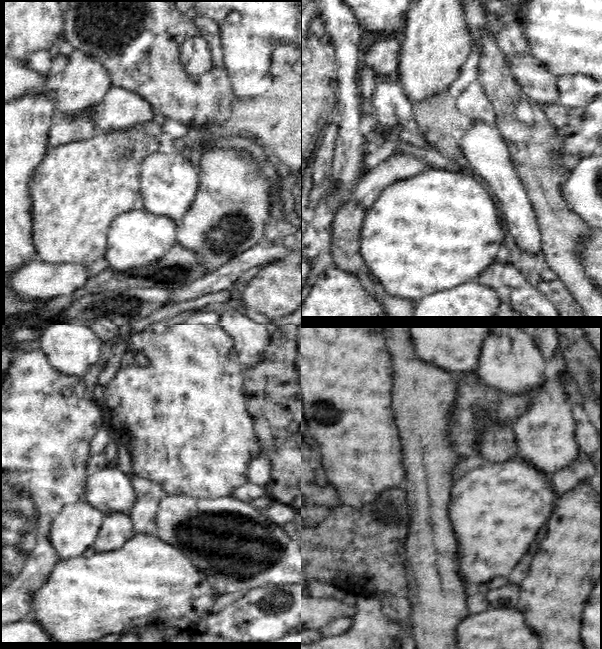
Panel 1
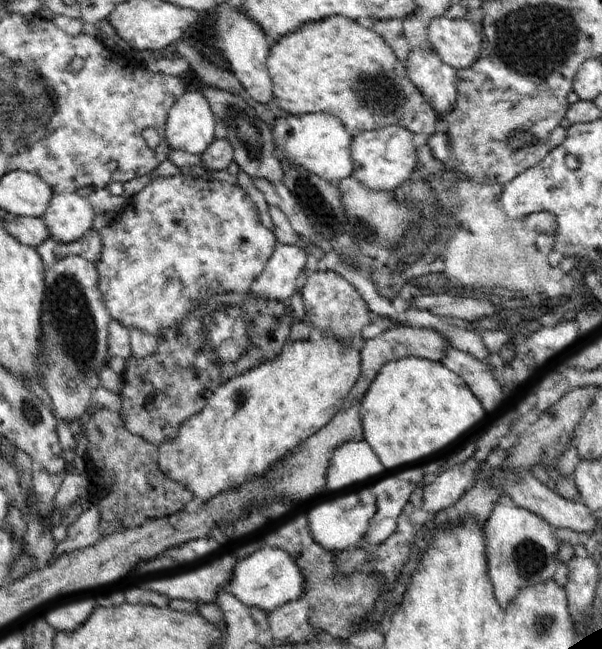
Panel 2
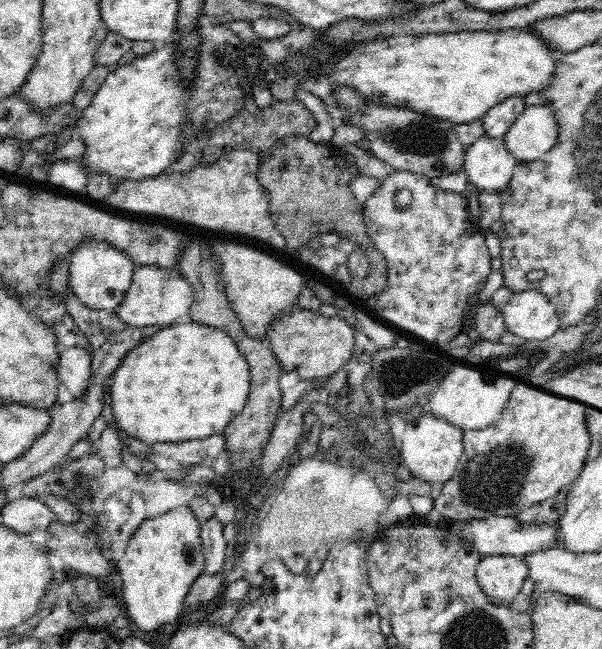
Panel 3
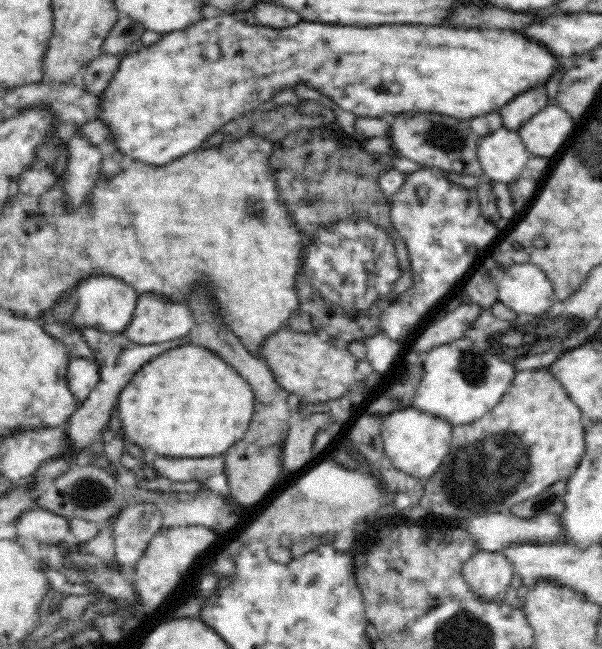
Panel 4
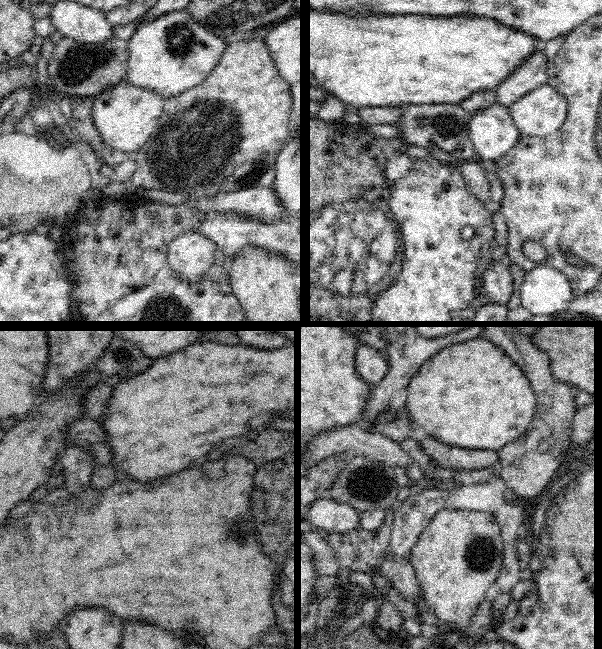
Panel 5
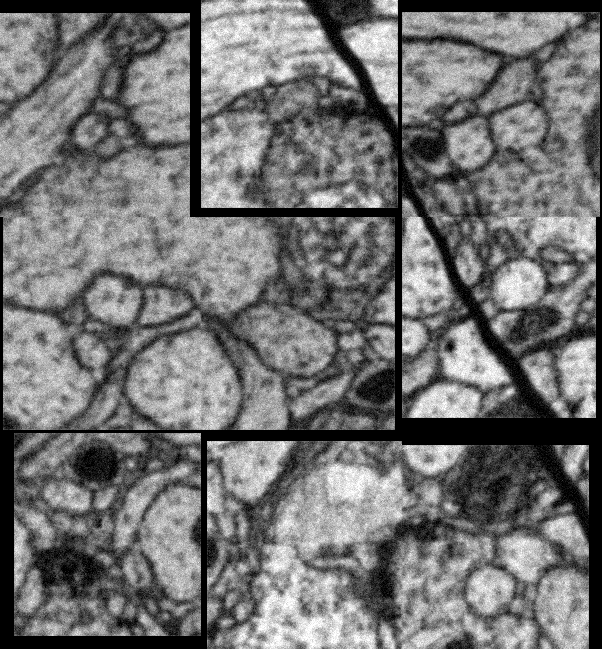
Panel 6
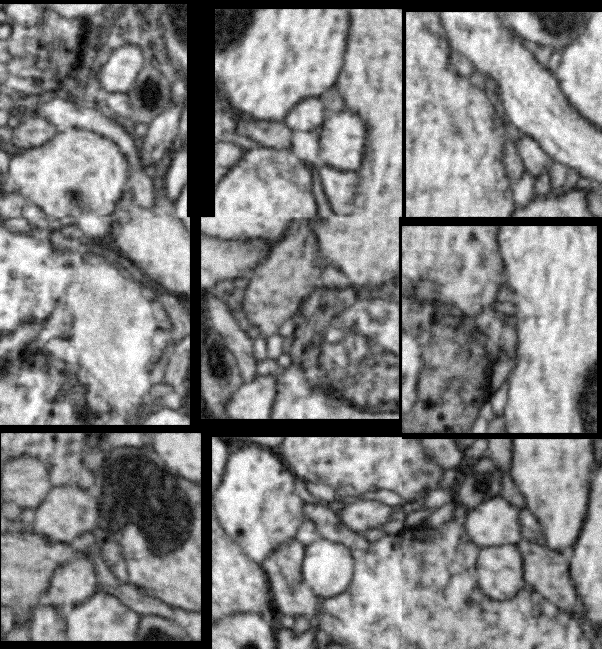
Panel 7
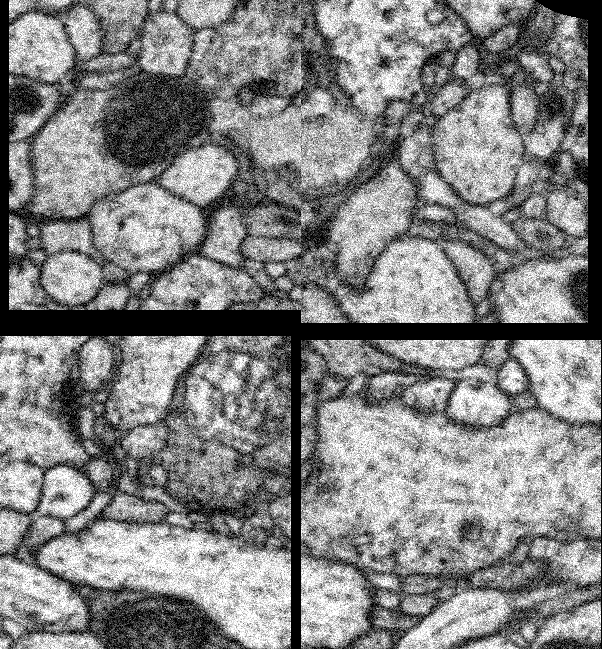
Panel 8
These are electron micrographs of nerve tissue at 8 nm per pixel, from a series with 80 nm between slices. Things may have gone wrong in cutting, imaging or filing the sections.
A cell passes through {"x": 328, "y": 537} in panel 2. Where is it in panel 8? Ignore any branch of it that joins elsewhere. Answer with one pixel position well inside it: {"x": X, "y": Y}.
{"x": 474, "y": 400}

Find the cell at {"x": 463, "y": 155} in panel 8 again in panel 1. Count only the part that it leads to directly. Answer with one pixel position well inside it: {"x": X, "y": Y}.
{"x": 436, "y": 40}

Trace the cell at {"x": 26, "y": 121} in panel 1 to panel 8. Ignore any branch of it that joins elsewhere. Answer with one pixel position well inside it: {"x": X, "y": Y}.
{"x": 34, "y": 45}

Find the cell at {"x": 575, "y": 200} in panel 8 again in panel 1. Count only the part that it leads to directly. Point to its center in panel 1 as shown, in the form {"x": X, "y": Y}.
{"x": 576, "y": 90}

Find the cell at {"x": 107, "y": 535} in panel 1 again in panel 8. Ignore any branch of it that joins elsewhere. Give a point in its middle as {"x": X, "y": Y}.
{"x": 2, "y": 534}

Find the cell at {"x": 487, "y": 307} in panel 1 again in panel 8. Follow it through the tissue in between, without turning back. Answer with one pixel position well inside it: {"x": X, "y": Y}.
{"x": 432, "y": 394}

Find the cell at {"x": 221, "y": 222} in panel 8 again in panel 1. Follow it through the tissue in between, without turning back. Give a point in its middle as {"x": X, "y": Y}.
{"x": 248, "y": 332}

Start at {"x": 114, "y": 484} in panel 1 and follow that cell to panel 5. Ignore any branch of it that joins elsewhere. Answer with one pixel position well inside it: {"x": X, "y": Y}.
{"x": 493, "y": 131}

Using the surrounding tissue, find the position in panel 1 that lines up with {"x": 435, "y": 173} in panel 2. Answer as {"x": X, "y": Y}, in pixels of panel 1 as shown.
{"x": 200, "y": 149}

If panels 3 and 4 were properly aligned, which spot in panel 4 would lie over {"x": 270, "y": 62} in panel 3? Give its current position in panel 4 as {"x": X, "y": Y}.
{"x": 282, "y": 56}

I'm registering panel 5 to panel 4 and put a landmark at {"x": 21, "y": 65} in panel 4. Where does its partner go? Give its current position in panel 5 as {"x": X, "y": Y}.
{"x": 12, "y": 393}

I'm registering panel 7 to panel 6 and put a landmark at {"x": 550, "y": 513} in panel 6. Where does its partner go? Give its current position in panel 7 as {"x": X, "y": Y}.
{"x": 95, "y": 545}

